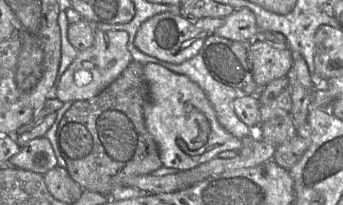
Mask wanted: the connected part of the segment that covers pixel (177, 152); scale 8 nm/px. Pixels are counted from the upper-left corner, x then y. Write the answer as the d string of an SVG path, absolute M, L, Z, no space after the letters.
M155 63L145 64L143 70L149 86L149 100L144 110L145 124L157 144L164 167L187 171L217 158L223 151L239 152L241 150L243 141L221 126L206 94L196 83L185 75L174 73Z

